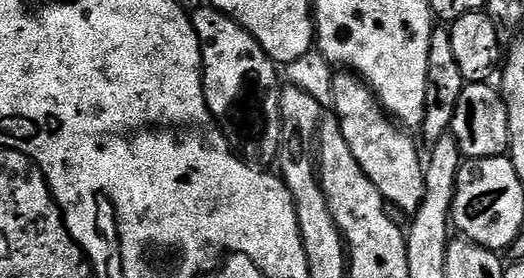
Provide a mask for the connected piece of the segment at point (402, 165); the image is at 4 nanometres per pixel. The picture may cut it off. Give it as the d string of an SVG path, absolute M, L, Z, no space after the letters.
M337 71L333 74L333 86L331 87L333 96L332 110L337 115L337 122L343 131L343 139L347 139L347 147L351 147L351 155L355 155L355 163L375 183L379 195L394 210L402 209L406 215L412 215L423 203L425 194L425 166L423 157L417 154L417 145L412 141L410 134L402 126L398 125L392 117L386 113L377 101L377 95L352 71Z

